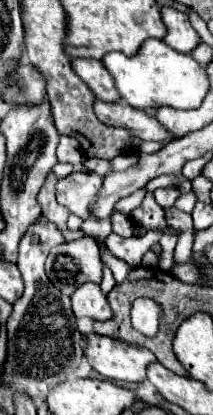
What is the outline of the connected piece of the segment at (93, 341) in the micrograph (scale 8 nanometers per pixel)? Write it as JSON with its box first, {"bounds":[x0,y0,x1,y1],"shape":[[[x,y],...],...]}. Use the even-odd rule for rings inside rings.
{"bounds":[84,333,156,383],"shape":[[[88,333],[84,341],[84,357],[94,371],[110,381],[138,383],[146,377],[146,365],[156,361],[156,357],[148,349],[124,343],[120,339],[108,339],[96,333]]]}

